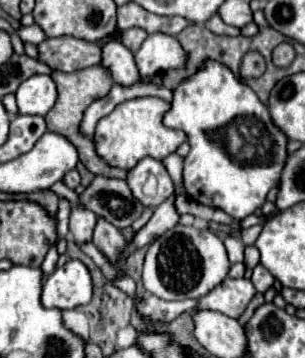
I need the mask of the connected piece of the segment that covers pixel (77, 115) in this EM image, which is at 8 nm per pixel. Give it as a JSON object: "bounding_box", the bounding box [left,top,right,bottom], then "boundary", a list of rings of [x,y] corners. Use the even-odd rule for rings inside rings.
{"bounding_box":[46,66,126,178],"boundary":[[[90,66],[90,68],[84,68],[84,70],[78,70],[74,74],[66,74],[66,72],[54,72],[52,74],[52,80],[56,82],[58,86],[58,100],[56,104],[52,106],[52,110],[46,114],[46,124],[48,124],[48,130],[52,132],[58,132],[66,138],[70,138],[78,152],[80,152],[80,160],[84,162],[84,166],[92,172],[92,174],[102,174],[102,176],[110,176],[110,178],[126,178],[126,172],[124,170],[118,170],[118,168],[110,168],[98,154],[96,154],[96,148],[94,148],[94,142],[92,138],[84,136],[78,128],[78,124],[82,122],[82,116],[84,116],[84,110],[98,98],[104,98],[110,88],[112,88],[112,78],[110,78],[110,72],[102,66]]]}

